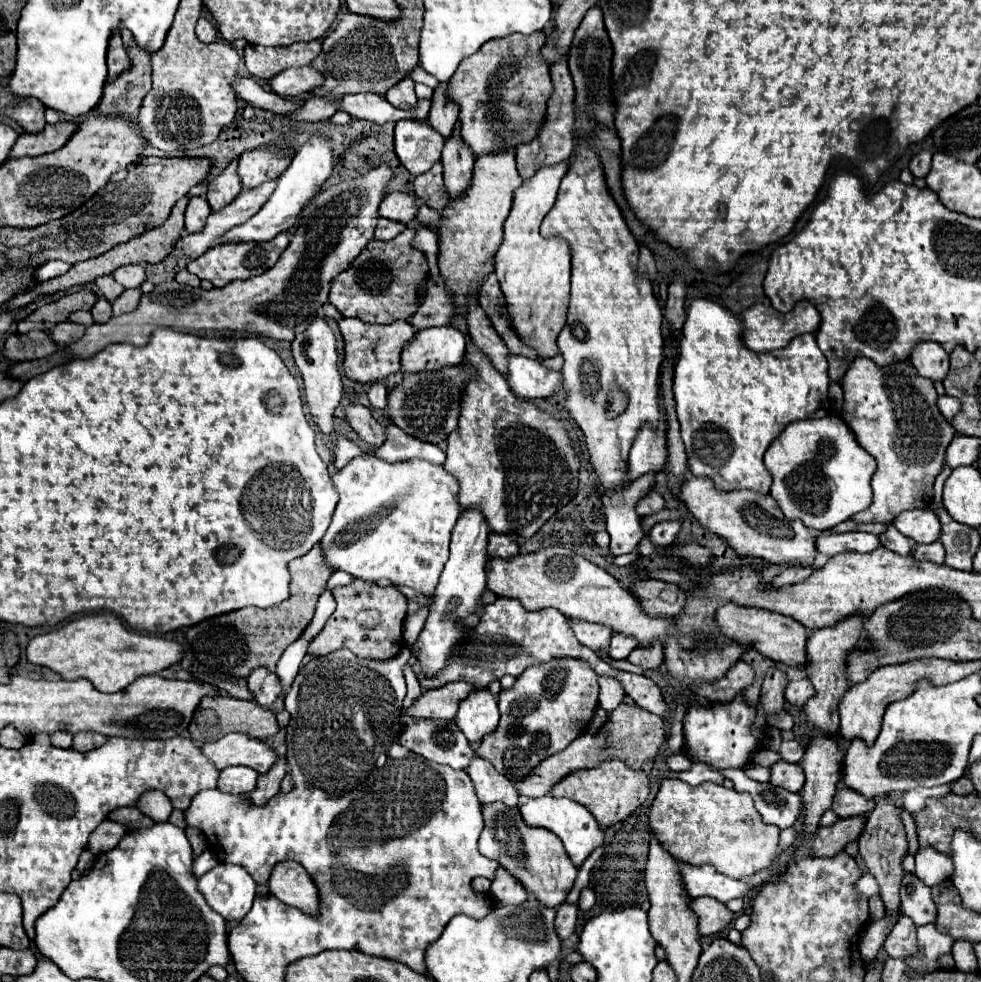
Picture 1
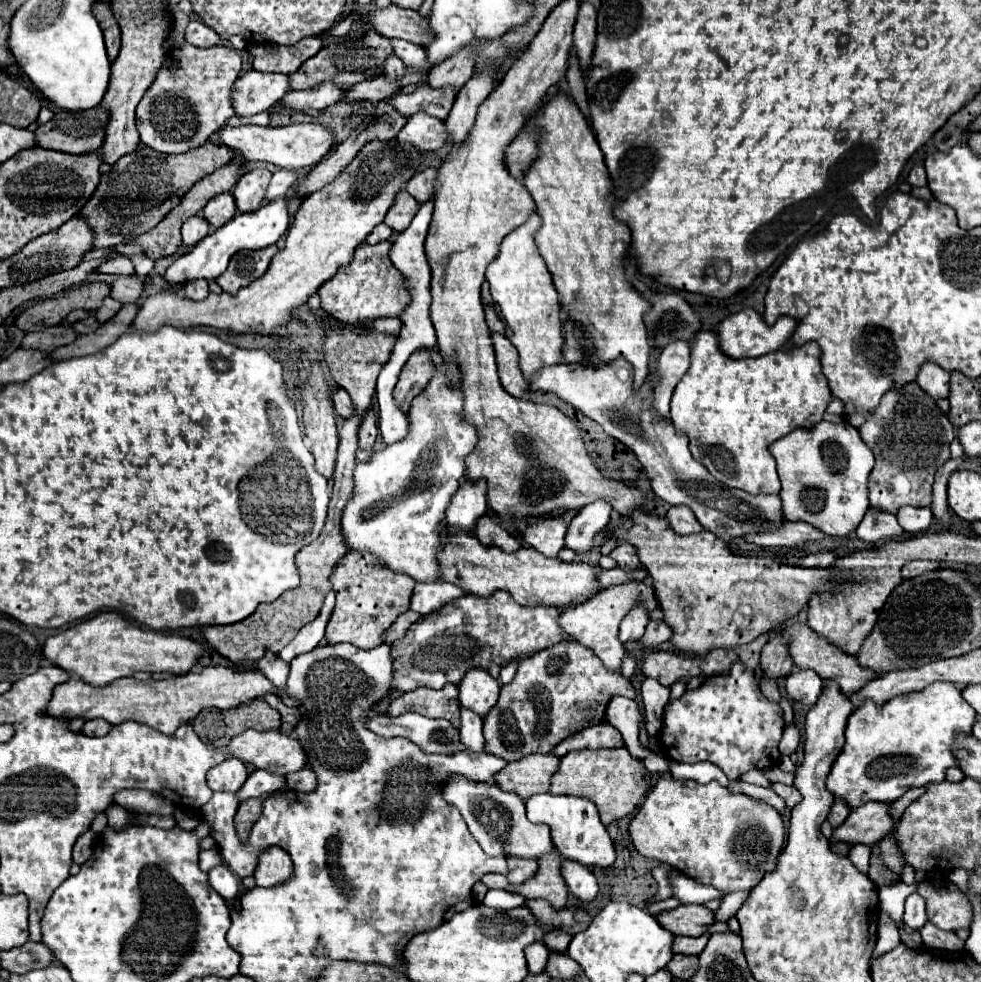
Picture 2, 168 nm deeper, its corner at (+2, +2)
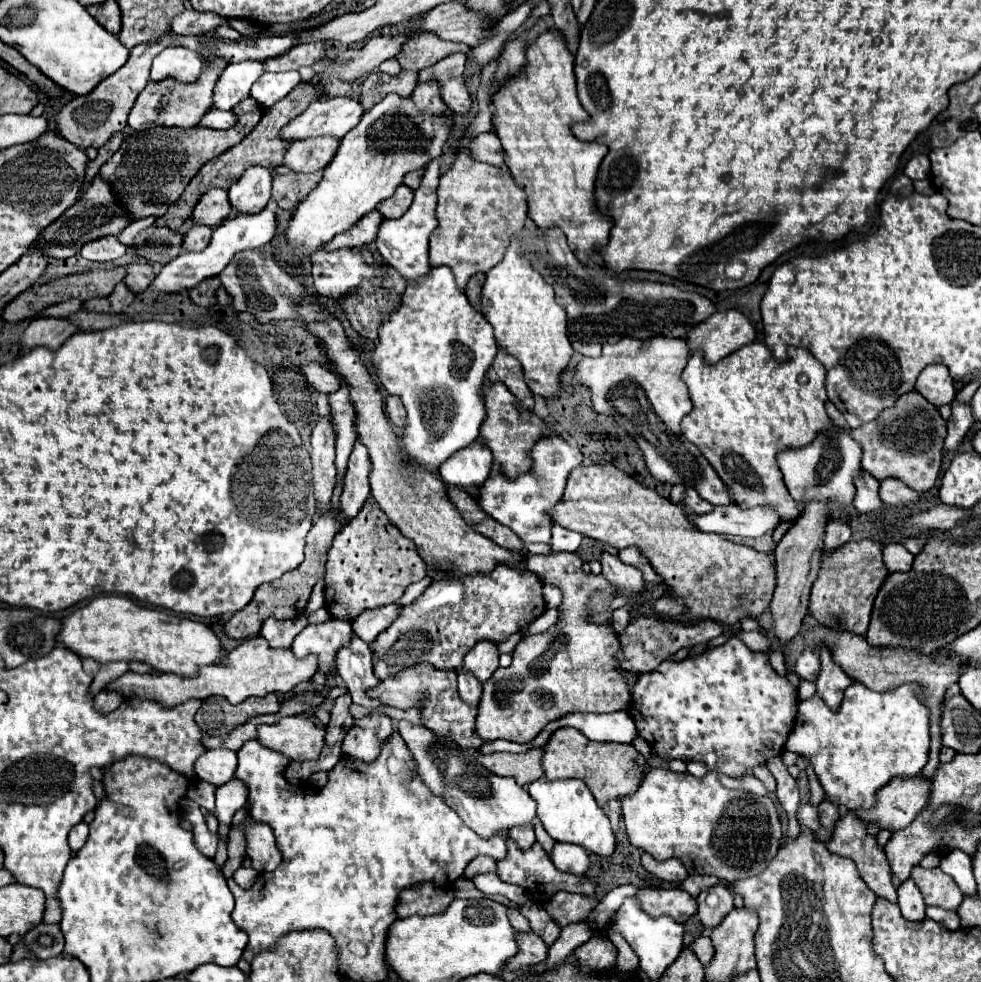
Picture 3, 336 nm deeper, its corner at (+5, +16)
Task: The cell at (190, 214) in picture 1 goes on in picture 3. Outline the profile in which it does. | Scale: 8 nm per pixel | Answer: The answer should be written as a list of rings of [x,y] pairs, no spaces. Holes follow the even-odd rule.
[[[192,224],[192,226],[186,230],[186,236],[184,236],[182,248],[184,248],[184,250],[200,252],[200,250],[202,250],[202,248],[206,248],[206,244],[210,242],[210,232],[212,232],[212,228],[210,228],[210,226]]]

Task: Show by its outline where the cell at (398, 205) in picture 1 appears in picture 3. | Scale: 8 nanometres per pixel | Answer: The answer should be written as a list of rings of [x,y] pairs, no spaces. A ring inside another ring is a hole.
[[[400,184],[394,192],[394,196],[390,196],[390,200],[384,200],[384,204],[378,206],[378,212],[384,216],[384,218],[400,218],[412,204],[412,196],[414,196],[414,190],[410,190],[408,186]]]

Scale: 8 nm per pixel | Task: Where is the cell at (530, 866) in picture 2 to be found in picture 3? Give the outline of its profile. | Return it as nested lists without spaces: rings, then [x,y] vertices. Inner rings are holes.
[[[512,828],[512,830],[508,832],[508,836],[518,844],[520,850],[528,850],[528,848],[536,842],[536,838],[534,838],[534,828]]]

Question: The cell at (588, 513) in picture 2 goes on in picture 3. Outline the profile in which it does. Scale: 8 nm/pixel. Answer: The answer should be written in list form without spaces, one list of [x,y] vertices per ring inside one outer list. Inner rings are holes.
[[[554,524],[552,528],[552,540],[550,540],[550,546],[554,552],[576,552],[580,542],[582,542],[582,534],[578,532],[572,532],[560,524]]]

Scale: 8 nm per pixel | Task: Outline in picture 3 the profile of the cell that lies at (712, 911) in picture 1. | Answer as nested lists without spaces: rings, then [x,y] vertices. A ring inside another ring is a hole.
[[[642,888],[638,890],[636,898],[640,900],[642,908],[654,918],[670,916],[672,920],[686,924],[698,912],[698,902],[688,892],[680,888]]]

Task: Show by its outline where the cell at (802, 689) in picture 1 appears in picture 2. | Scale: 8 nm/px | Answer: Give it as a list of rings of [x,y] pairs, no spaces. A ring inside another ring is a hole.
[[[793,670],[787,676],[787,694],[791,700],[813,706],[823,690],[823,680],[813,670]]]

